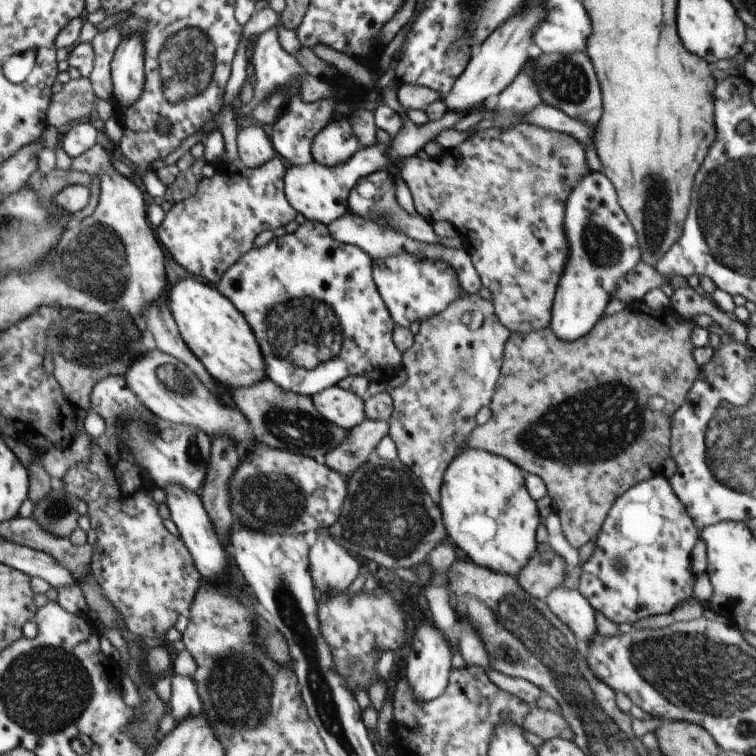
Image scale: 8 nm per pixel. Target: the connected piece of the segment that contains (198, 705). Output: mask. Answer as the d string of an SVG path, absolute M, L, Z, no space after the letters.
M174 673L172 676L171 698L167 706L176 724L202 714L202 701L198 696L193 678L181 677Z

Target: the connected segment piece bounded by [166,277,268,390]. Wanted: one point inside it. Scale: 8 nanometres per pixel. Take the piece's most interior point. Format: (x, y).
(216, 331)

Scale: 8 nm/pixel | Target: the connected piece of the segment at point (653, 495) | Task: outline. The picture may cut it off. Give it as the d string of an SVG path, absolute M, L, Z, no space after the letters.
M658 475L635 484L614 501L596 534L596 548L582 565L578 591L596 612L617 625L671 613L684 600L694 596L692 590L697 575L692 571L690 556L700 538L699 533L666 477Z

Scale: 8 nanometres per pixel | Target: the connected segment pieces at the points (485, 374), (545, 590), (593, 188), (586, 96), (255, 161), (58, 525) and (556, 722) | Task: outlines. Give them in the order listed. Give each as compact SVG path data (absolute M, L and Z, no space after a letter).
M464 292L442 312L423 320L413 345L403 352L403 369L408 379L402 386L390 389L393 411L388 420L389 437L396 445L399 459L422 481L436 506L439 506L443 476L448 465L458 456L470 432L477 427L475 418L478 410L491 403L503 362L503 350L510 335L511 332L498 320L490 301L482 299L479 294Z
M554 549L536 552L516 578L524 592L534 598L545 598L562 586L568 565Z
M590 171L572 187L564 224L569 258L558 281L549 326L566 343L583 337L599 322L617 282L641 261L641 250L636 231L619 205L616 189L603 172Z
M578 52L578 54L564 56L562 53L542 53L535 59L530 58L528 61L533 62L533 81L542 97L542 101L559 108L570 118L576 119L584 125L588 124L588 127L598 124L598 120L600 120L600 116L602 116L602 96L600 96L600 86L598 86L596 72L594 72L592 62L590 62L590 58L588 58L586 54Z
M256 122L244 124L237 134L237 149L242 164L256 168L275 157L270 134L264 131L262 124Z
M57 485L33 506L31 516L46 532L57 537L68 537L79 527L78 506L75 496Z
M533 705L523 722L524 730L547 741L556 737L572 740L573 732L566 719L559 712L541 709Z

